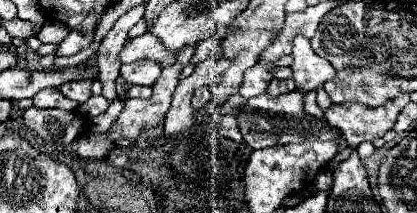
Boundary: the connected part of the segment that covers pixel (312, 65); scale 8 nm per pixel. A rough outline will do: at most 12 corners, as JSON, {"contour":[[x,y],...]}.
{"contour":[[305,36],[293,40],[293,82],[311,92],[335,76]]}

